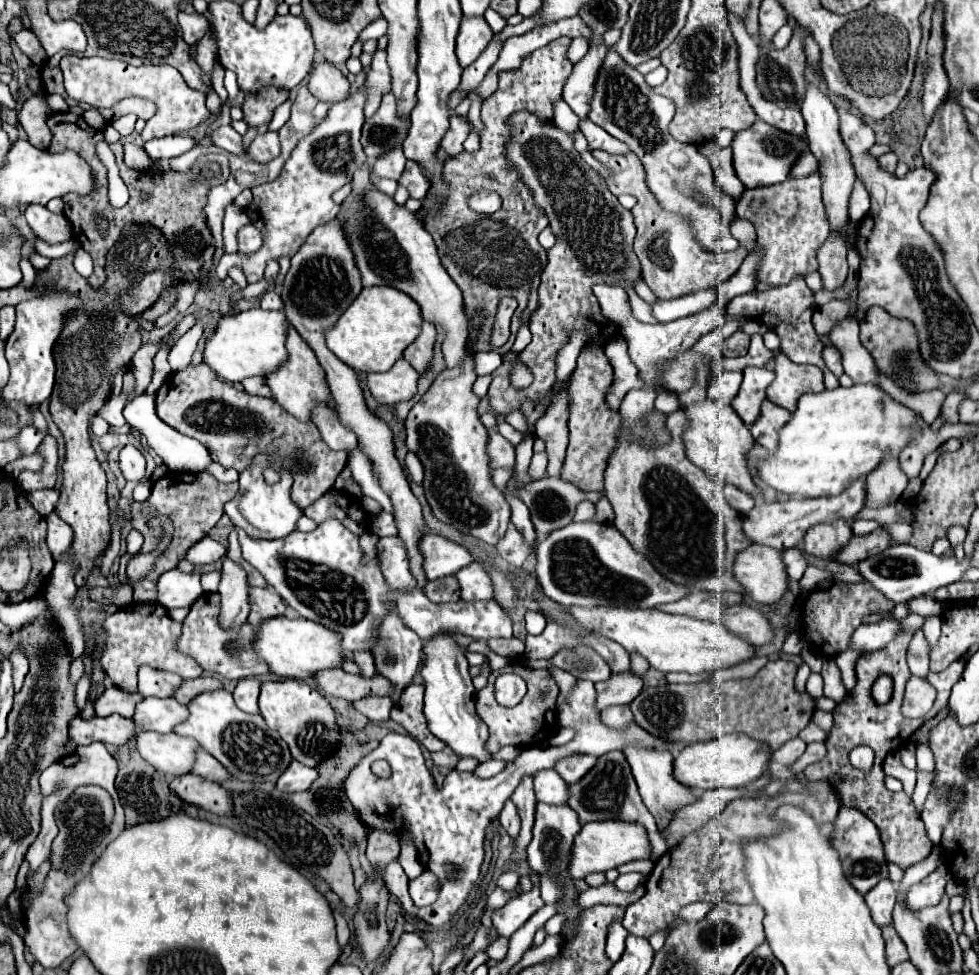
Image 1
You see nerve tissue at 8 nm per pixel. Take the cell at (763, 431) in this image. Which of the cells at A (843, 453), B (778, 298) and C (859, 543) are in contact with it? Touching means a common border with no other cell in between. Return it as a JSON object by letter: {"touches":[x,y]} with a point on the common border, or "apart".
{"A":{"touches":[778,433]},"B":"apart","C":"apart"}

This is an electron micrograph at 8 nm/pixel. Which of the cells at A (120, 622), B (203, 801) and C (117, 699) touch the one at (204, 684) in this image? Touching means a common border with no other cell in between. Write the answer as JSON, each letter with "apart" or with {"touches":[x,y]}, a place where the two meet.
{"A":{"touches":[193,678]},"B":"apart","C":"apart"}

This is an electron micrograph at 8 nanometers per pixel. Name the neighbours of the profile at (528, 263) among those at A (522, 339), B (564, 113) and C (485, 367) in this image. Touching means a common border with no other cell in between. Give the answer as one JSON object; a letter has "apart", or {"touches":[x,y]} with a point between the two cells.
{"A":{"touches":[515,335]},"B":{"touches":[552,106]},"C":{"touches":[488,351]}}

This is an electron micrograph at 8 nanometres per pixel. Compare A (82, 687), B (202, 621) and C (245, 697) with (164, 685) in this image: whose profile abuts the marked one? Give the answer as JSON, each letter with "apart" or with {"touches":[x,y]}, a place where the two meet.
{"A":"apart","B":"apart","C":"apart"}

